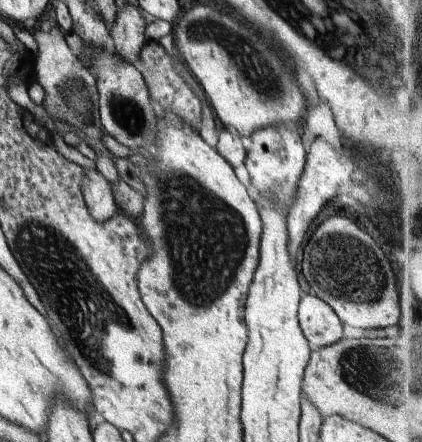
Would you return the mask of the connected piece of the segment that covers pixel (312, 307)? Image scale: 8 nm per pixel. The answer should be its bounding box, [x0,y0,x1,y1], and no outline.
[298,293,344,350]

